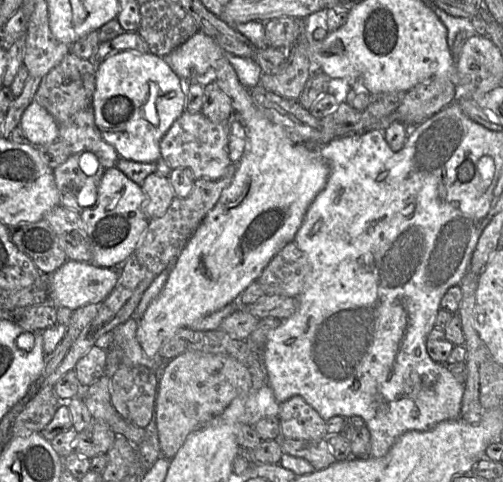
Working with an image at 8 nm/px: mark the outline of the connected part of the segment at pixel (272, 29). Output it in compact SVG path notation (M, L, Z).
M279 17L264 22L266 46L290 48L304 31L303 18Z

